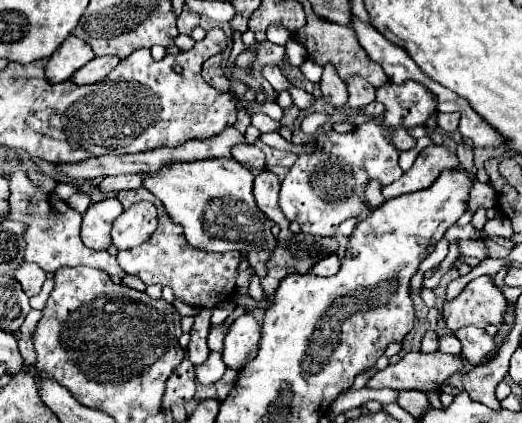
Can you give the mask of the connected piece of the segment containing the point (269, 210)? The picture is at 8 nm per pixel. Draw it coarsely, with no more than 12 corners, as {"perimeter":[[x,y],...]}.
{"perimeter":[[262,171],[254,179],[258,209],[288,239],[290,221],[278,207],[280,181],[274,173]]}

